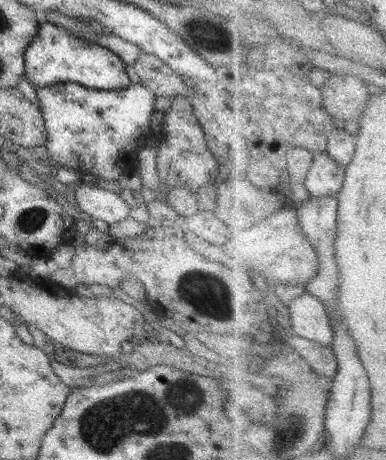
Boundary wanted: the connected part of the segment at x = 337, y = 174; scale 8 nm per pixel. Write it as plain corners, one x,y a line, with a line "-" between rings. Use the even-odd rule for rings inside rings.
328,151
317,154
307,187
314,197
339,196
347,182
347,168
332,158

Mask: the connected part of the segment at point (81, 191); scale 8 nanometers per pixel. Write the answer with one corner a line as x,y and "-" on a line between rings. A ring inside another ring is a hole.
93,184
75,185
75,199
86,218
92,218
102,225
124,220
132,209
119,194

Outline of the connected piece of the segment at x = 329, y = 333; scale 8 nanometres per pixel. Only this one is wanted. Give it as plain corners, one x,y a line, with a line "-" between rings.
306,293
290,305
290,326
295,333
320,345
333,347
336,340
336,328
322,299

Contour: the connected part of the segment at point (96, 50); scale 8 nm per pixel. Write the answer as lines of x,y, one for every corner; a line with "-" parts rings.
39,23
39,31
24,51
25,76
36,87
78,83
86,88
117,91
130,83
125,62
112,49
72,35
53,23

